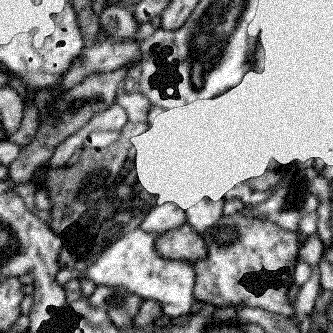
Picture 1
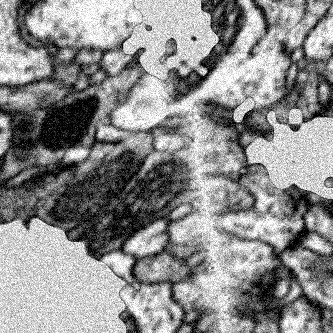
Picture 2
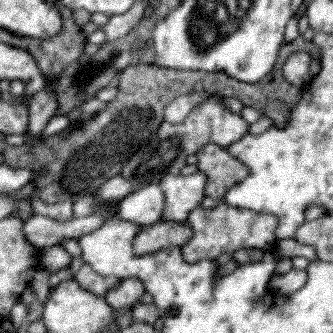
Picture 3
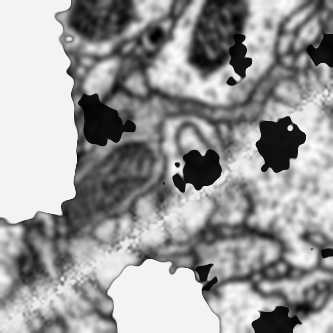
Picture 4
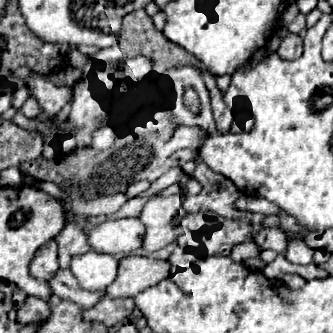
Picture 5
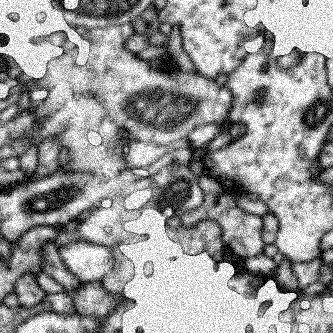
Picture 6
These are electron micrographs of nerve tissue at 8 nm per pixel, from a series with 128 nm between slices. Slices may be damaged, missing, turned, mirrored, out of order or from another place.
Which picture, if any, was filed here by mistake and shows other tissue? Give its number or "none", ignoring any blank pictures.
none

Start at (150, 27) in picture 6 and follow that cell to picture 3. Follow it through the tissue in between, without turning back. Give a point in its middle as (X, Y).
(80, 160)

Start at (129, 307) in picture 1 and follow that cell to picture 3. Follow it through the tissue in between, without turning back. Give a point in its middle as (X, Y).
(87, 278)

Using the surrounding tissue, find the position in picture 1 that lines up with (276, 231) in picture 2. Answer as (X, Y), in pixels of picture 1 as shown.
(286, 217)

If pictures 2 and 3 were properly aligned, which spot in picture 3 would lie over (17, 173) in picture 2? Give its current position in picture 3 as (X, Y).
(47, 134)

